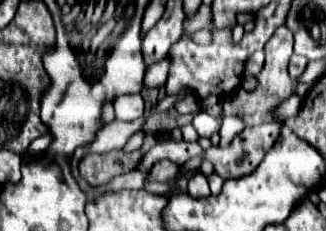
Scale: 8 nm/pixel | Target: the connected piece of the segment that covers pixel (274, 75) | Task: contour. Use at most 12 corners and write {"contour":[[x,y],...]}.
{"contour":[[279,26],[265,44],[253,92],[237,88],[223,114],[245,126],[271,122],[271,110],[293,92],[287,64],[293,32]]}

